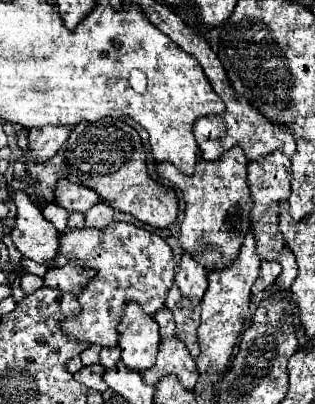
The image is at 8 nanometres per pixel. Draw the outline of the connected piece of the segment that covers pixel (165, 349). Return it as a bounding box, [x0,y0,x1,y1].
[142,338,198,388]

